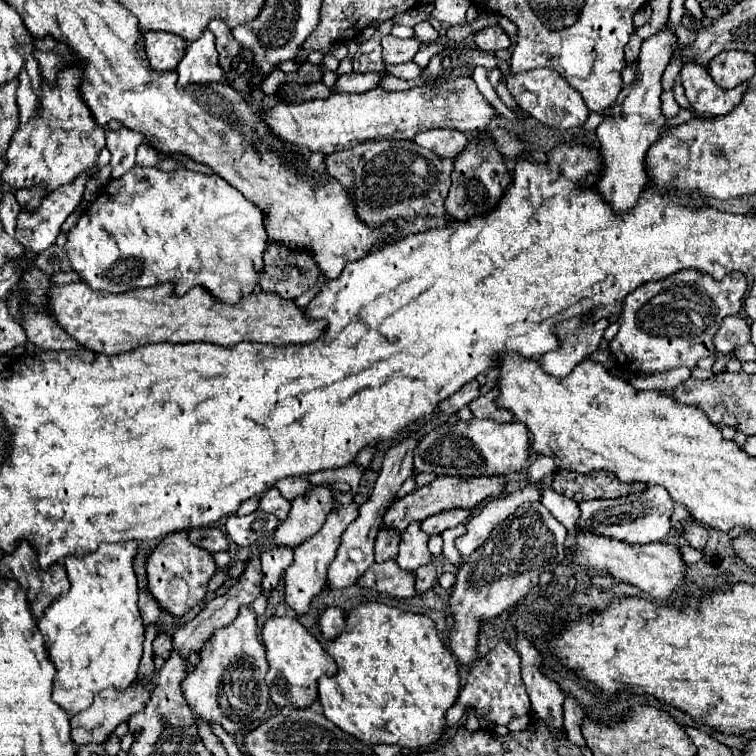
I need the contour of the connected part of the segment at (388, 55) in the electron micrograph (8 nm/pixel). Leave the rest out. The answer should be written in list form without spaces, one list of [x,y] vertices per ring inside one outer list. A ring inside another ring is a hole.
[[[391,34],[383,36],[381,46],[383,46],[383,60],[389,64],[401,64],[401,62],[411,62],[415,52],[419,50],[419,40],[417,38],[395,38]]]

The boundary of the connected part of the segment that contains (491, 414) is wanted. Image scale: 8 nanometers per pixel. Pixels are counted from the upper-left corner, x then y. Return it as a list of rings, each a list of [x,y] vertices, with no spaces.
[[[491,388],[489,392],[481,394],[477,400],[473,400],[473,404],[469,404],[473,416],[477,418],[491,418],[495,422],[513,422],[513,416],[509,416],[509,412],[505,408],[499,408],[493,400],[497,398],[499,390]]]

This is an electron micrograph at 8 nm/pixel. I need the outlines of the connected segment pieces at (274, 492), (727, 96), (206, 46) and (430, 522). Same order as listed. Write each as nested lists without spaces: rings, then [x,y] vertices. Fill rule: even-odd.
[[[271,488],[269,492],[263,494],[261,504],[259,504],[259,510],[267,512],[267,514],[275,514],[279,518],[279,522],[285,522],[287,514],[291,510],[291,502],[287,502],[277,488]]]
[[[687,64],[681,70],[681,84],[689,104],[703,112],[705,116],[725,116],[729,114],[747,92],[747,84],[741,84],[733,90],[723,90],[717,86],[705,68],[697,64]]]
[[[209,28],[203,30],[199,40],[187,46],[187,52],[177,66],[177,74],[179,74],[179,88],[187,84],[205,84],[223,78],[225,72],[217,62],[215,36]]]
[[[455,508],[455,510],[449,510],[449,512],[439,512],[439,514],[425,518],[421,522],[421,530],[427,532],[429,536],[441,534],[447,528],[455,528],[455,526],[467,522],[469,516],[471,516],[471,510],[461,510],[461,508]]]

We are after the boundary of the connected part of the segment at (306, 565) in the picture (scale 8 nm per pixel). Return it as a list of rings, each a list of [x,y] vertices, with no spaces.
[[[351,502],[349,506],[341,506],[339,510],[331,510],[325,524],[321,526],[321,530],[295,548],[295,558],[293,558],[291,566],[285,570],[283,580],[285,580],[285,604],[297,616],[309,614],[313,598],[319,596],[327,588],[327,568],[335,558],[335,552],[341,544],[341,536],[343,536],[345,528],[357,518],[357,508],[359,506],[355,502]]]

